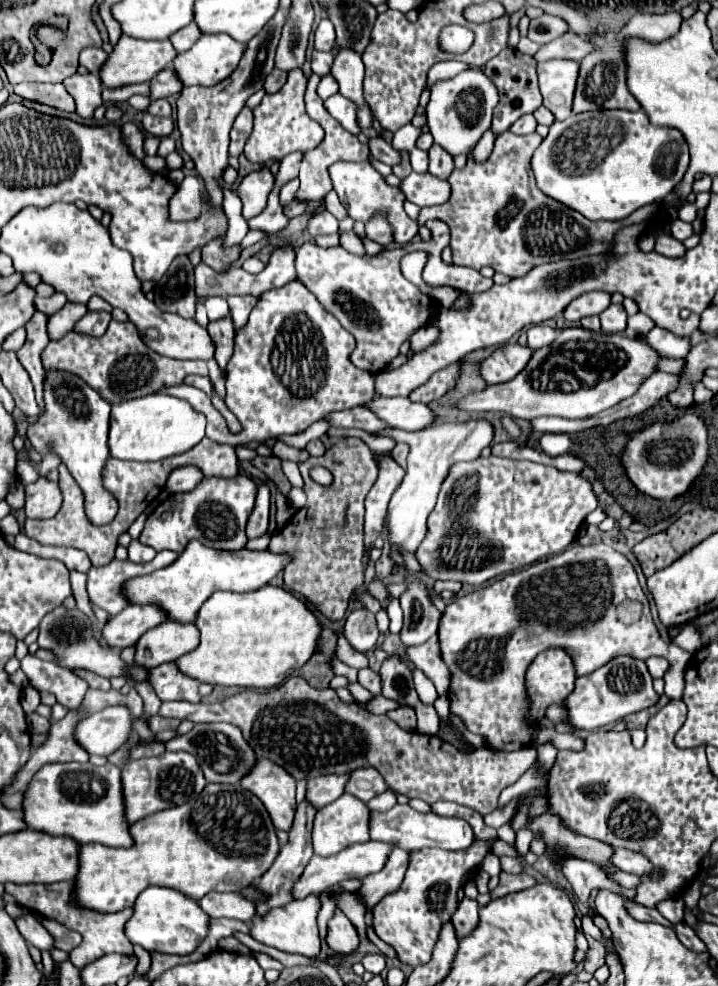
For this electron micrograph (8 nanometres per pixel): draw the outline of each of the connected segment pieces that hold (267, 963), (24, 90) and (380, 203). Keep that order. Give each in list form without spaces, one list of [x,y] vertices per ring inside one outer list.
[[[252,952],[252,956],[258,960],[258,964],[260,964],[264,970],[268,970],[268,968],[274,968],[274,970],[282,970],[282,968],[284,968],[284,966],[282,966],[278,960],[270,958],[268,954],[262,954],[262,952]]]
[[[23,82],[14,86],[14,92],[20,98],[38,102],[38,104],[46,104],[64,112],[74,112],[75,102],[72,96],[68,94],[62,83],[31,83]]]
[[[340,162],[340,164],[332,164],[328,168],[330,172],[330,180],[332,186],[342,202],[342,206],[346,208],[348,216],[352,220],[360,220],[366,222],[374,210],[384,210],[388,214],[388,220],[394,228],[394,240],[398,244],[408,244],[416,234],[418,234],[418,224],[404,212],[402,204],[404,204],[404,194],[396,188],[396,186],[388,186],[384,182],[384,178],[372,168],[372,164],[366,162]]]

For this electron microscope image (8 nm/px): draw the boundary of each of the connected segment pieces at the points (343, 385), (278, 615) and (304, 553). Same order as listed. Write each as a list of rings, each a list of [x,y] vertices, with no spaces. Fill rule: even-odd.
[[[288,282],[282,288],[268,290],[258,298],[256,308],[250,312],[248,322],[236,330],[234,338],[234,354],[228,362],[226,370],[226,404],[230,412],[240,420],[242,430],[232,434],[226,426],[226,420],[201,390],[185,384],[165,387],[160,392],[188,401],[193,408],[206,417],[206,437],[220,444],[238,446],[250,440],[268,440],[280,434],[296,434],[302,432],[312,422],[320,420],[324,414],[334,410],[346,410],[360,406],[362,402],[372,400],[374,396],[374,376],[370,372],[362,372],[354,368],[348,360],[354,350],[354,336],[346,332],[338,320],[330,320],[330,312],[318,304],[316,296],[308,292],[298,282]]]
[[[270,584],[246,594],[216,592],[202,604],[194,624],[200,630],[200,644],[174,662],[178,670],[200,682],[242,688],[282,684],[286,676],[306,664],[320,634],[320,624],[306,602]]]
[[[342,438],[320,458],[308,458],[300,464],[300,472],[308,496],[304,512],[296,514],[278,536],[272,536],[268,550],[290,556],[284,568],[284,586],[300,594],[328,620],[338,622],[346,616],[354,588],[364,584],[364,498],[376,482],[378,466],[364,440]],[[316,466],[330,470],[334,476],[330,486],[312,480],[310,470]]]

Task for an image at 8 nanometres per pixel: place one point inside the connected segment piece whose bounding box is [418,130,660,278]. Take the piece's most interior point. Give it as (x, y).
(498, 217)

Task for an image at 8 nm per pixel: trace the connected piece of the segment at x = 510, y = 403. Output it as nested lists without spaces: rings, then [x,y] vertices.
[[[564,328],[552,344],[534,350],[530,362],[514,380],[462,396],[454,406],[466,412],[506,412],[522,420],[538,416],[588,418],[634,394],[642,380],[628,380],[628,376],[644,378],[654,374],[658,360],[660,356],[642,340],[630,340],[624,334],[590,332],[586,328]]]

